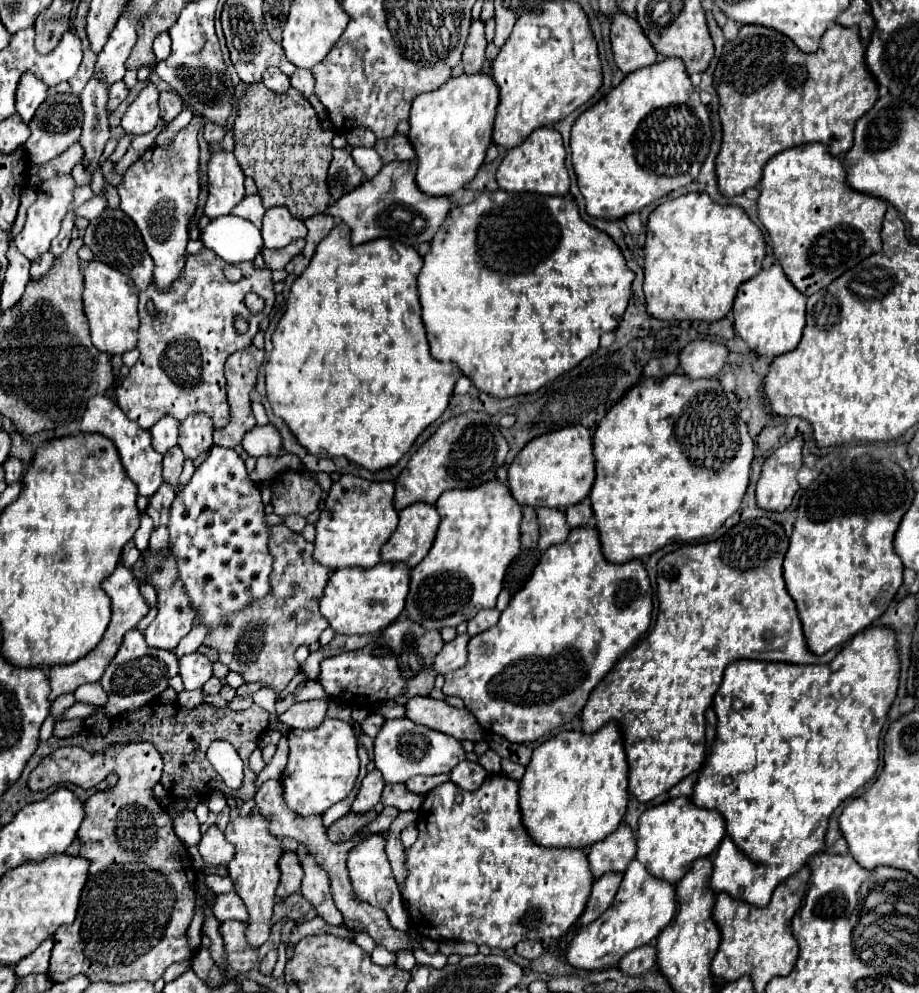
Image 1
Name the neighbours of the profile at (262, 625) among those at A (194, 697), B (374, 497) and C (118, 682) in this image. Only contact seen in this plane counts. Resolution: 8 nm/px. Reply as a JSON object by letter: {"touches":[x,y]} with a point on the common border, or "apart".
{"A":"apart","B":{"touches":[319,561]},"C":"apart"}

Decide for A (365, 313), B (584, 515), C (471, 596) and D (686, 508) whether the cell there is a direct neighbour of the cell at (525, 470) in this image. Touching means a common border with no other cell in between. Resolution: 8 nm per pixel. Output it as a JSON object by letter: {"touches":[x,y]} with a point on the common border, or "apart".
{"A":"apart","B":{"touches":[575,503]},"C":{"touches":[512,495]},"D":{"touches":[594,465]}}

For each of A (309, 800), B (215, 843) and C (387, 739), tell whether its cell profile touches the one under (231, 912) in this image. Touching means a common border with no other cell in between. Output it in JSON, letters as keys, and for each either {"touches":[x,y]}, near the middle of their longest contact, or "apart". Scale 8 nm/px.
{"A":"apart","B":"apart","C":"apart"}

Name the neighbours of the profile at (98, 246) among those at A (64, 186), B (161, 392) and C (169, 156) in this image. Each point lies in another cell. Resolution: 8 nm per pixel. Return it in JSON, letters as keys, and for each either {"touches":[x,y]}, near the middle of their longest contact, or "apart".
{"A":"apart","B":{"touches":[147,287]},"C":{"touches":[142,238]}}

